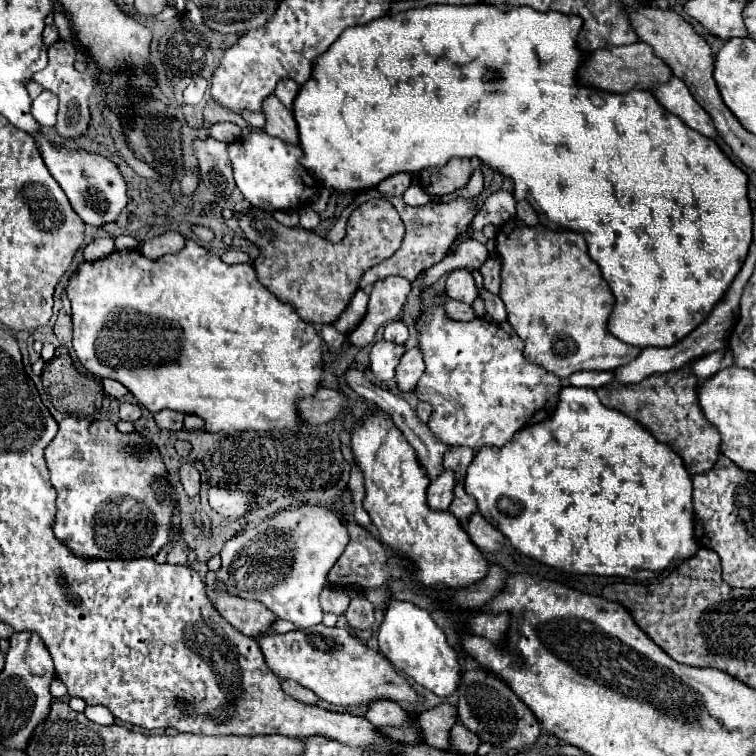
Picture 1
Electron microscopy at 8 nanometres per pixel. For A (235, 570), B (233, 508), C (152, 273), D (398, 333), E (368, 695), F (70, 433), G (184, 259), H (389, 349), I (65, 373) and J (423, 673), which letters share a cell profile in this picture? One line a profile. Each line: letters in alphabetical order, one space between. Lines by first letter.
A
B
C G
D
E
F
H
I
J

